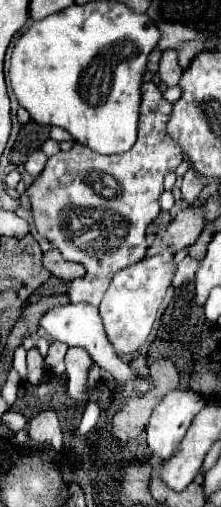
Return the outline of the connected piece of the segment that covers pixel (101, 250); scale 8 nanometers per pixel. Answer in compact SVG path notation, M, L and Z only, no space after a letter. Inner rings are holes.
M154 82L142 84L142 102L138 118L138 140L126 154L102 156L90 148L74 142L72 150L50 156L46 168L34 178L28 188L34 226L62 256L86 268L86 276L70 282L68 294L72 304L86 302L100 306L106 286L114 274L146 254L146 228L160 214L158 198L164 192L162 182L168 172L174 172L184 160L178 146L170 146L162 134L170 102L166 102ZM88 214L96 214L94 220Z

